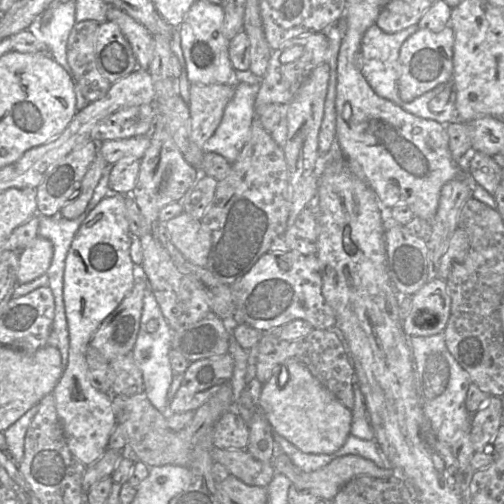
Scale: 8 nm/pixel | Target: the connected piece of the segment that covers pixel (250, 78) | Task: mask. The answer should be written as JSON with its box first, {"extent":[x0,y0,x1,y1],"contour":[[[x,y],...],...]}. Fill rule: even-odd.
{"extent":[203,70,262,164],"contour":[[[249,70],[236,71],[236,87],[232,99],[227,104],[223,118],[214,134],[204,144],[203,150],[206,153],[220,154],[231,164],[235,163],[244,146],[251,138],[251,125],[257,116],[255,111],[255,99],[258,92],[258,85],[262,81]]]}

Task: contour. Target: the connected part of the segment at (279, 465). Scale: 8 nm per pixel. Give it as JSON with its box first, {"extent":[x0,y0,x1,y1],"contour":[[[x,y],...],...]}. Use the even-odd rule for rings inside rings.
{"extent":[272,450,395,500],"contour":[[[281,450],[279,456],[272,460],[272,465],[277,473],[288,477],[296,487],[311,490],[322,500],[333,499],[339,490],[356,476],[395,475],[392,468],[381,468],[372,460],[355,454],[338,457],[319,470],[305,472],[295,466],[289,456]]]}

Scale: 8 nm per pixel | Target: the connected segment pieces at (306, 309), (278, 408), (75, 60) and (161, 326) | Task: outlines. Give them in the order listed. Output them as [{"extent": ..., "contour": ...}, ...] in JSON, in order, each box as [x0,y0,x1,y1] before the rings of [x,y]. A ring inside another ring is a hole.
[{"extent":[231,251,337,332],"contour":[[[298,251],[268,252],[261,256],[253,267],[231,285],[236,307],[236,323],[247,324],[262,332],[285,325],[296,319],[311,323],[314,329],[332,329],[337,325],[337,316],[322,294],[322,276],[316,254],[304,255]]]},{"extent":[258,358,352,454],"contour":[[[289,358],[263,384],[258,409],[273,431],[304,453],[330,454],[350,435],[352,410],[345,407],[300,361]]]},{"extent":[67,22,112,102],"contour":[[[77,22],[68,37],[67,61],[89,102],[106,95],[112,83],[100,74],[95,61],[96,33],[99,22]]]},{"extent":[131,288,175,416],"contour":[[[148,288],[143,299],[140,331],[131,354],[133,356],[134,362],[142,373],[144,394],[152,403],[152,405],[165,416],[171,414],[168,411],[169,402],[167,394],[174,376],[169,355],[170,351],[172,350],[172,339],[174,333],[175,332],[171,329],[164,318],[152,291]],[[150,320],[155,320],[158,322],[157,329],[152,333],[149,333],[147,330],[145,330],[146,324]]]}]

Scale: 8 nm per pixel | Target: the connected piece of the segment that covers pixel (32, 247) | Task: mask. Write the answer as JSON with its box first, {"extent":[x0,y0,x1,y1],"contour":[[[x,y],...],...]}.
{"extent":[17,236,53,283],"contour":[[[41,236],[36,237],[27,248],[20,252],[17,281],[28,283],[45,275],[53,257],[51,241]]]}

